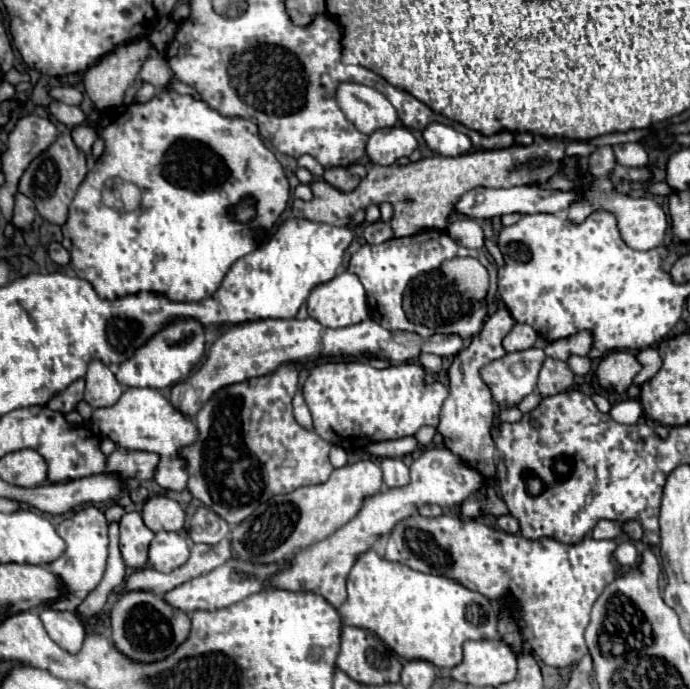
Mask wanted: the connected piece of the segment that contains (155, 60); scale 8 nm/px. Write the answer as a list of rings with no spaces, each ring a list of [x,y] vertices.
[[[158,54],[150,56],[150,58],[142,64],[142,68],[140,68],[140,78],[142,78],[144,82],[156,86],[158,90],[166,88],[168,82],[170,82],[170,78],[172,78],[166,58],[164,58],[164,56],[158,56]]]

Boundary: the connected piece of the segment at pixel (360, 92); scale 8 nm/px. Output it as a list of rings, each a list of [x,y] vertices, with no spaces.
[[[342,82],[336,92],[338,106],[346,114],[346,118],[362,132],[372,134],[380,128],[396,126],[398,114],[388,98],[378,92],[376,88],[356,84],[356,82]]]

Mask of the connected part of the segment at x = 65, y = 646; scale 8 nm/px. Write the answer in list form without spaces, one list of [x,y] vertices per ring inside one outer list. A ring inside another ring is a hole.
[[[42,610],[40,620],[50,634],[50,638],[66,652],[78,654],[82,642],[86,638],[84,624],[78,614],[74,612],[58,612],[58,610]]]

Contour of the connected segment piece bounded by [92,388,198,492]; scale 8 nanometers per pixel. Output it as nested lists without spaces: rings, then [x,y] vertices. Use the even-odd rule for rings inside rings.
[[[128,388],[112,408],[98,408],[92,414],[92,430],[100,438],[110,438],[126,450],[142,450],[158,456],[154,480],[166,490],[180,492],[186,488],[188,470],[182,450],[198,440],[198,426],[194,420],[174,406],[160,390]]]

